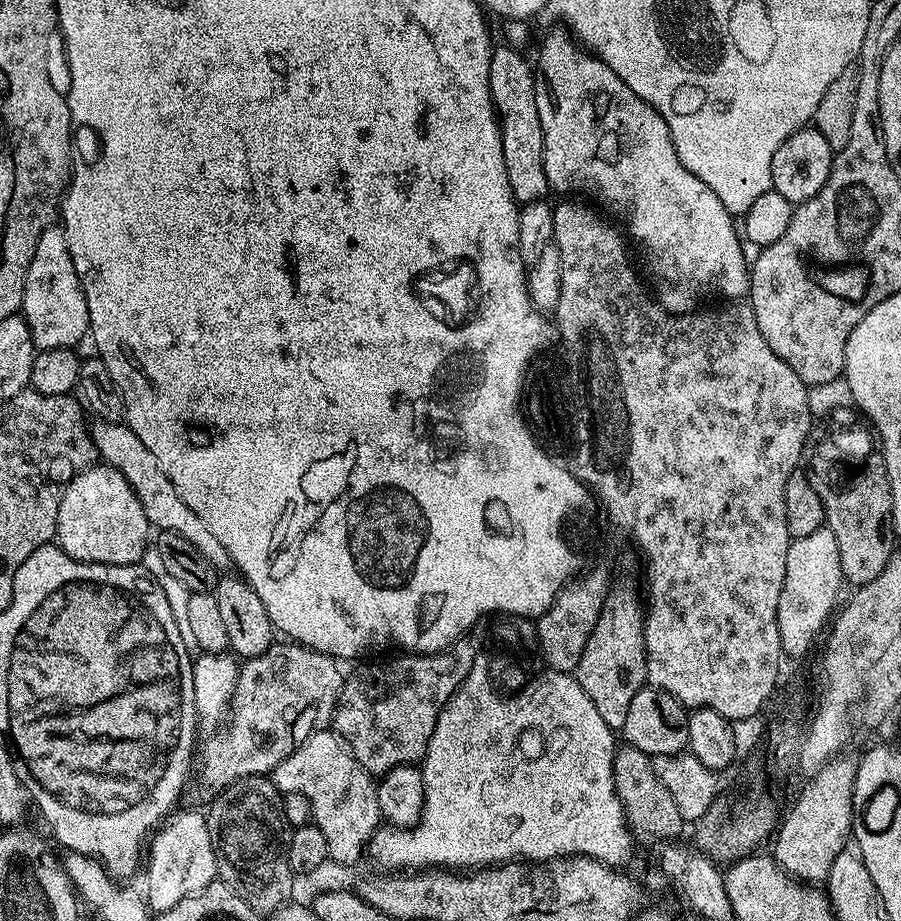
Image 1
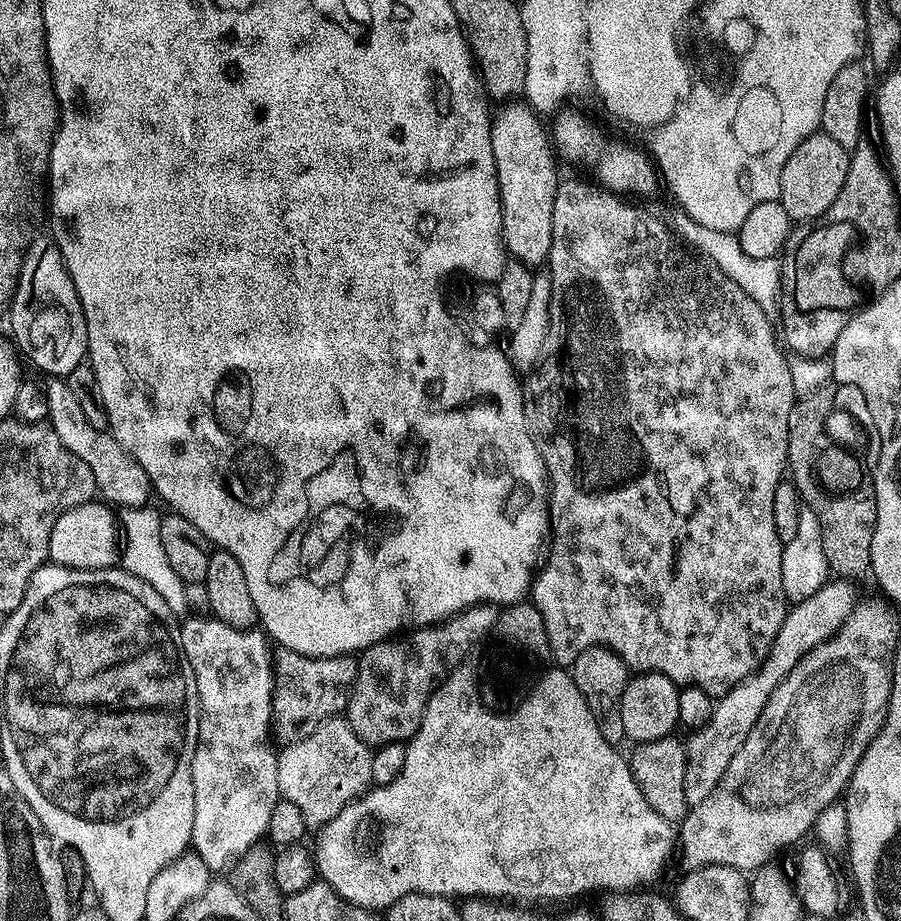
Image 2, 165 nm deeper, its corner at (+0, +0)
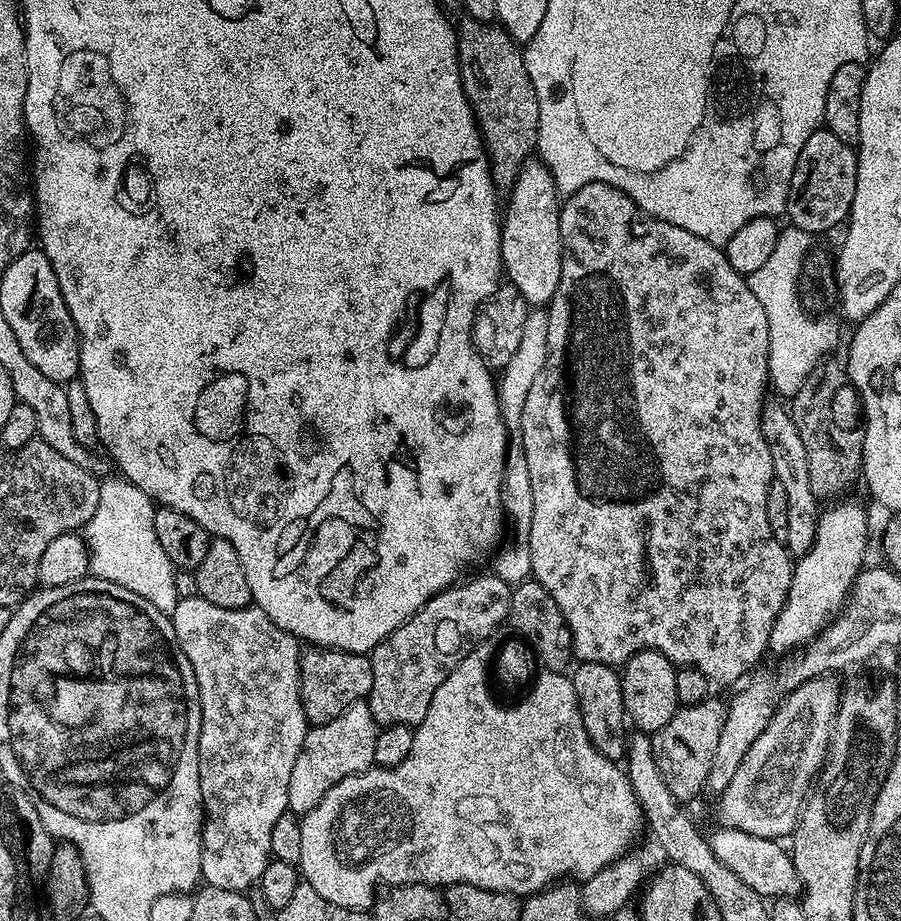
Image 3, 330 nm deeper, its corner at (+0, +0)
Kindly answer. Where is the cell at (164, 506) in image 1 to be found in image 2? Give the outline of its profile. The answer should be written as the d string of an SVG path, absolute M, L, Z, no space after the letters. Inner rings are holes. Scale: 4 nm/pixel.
M52 378L47 382L49 383L46 384L47 423L52 425L54 434L58 434L58 438L62 438L62 446L66 446L66 450L70 450L70 454L82 458L82 462L86 462L86 466L90 466L90 470L94 474L97 493L109 505L120 504L121 509L145 507L149 503L148 492L150 496L152 488L146 470L142 470L142 466L138 466L135 458L112 437L111 431L90 426L82 406L78 406L78 402L74 398L74 390L70 390L67 382L60 378Z

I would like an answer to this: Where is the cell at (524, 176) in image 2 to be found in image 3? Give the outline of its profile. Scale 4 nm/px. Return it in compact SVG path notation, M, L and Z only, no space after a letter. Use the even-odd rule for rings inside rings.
M529 158L520 167L514 186L507 193L508 209L502 212L500 230L500 262L506 273L507 283L522 294L529 306L547 306L552 302L554 290L558 290L558 278L562 278L562 234L560 233L560 209L562 196L558 191L551 170L539 158Z

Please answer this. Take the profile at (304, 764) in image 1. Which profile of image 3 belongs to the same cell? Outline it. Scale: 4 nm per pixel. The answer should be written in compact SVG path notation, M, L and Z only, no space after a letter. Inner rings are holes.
M364 702L352 704L330 722L309 727L298 758L294 758L294 768L290 770L289 809L297 814L308 812L318 806L326 792L342 782L342 778L357 776L373 767L377 731L377 722Z

